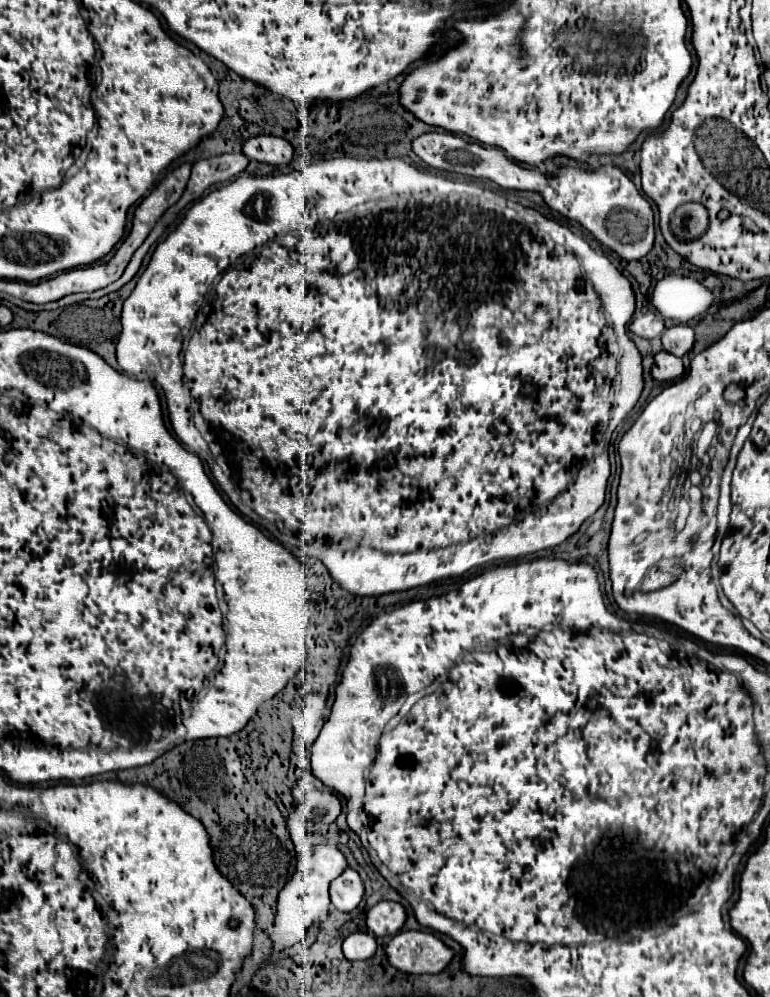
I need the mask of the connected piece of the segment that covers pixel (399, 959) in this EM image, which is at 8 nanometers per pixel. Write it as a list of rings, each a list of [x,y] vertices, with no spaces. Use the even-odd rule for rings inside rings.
[[[408,930],[394,936],[386,946],[390,966],[406,974],[438,974],[442,972],[454,952],[430,932]]]

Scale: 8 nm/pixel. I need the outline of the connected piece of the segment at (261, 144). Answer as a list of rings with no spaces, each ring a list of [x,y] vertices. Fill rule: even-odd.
[[[256,136],[244,142],[242,152],[258,162],[266,164],[288,164],[292,160],[294,148],[290,142],[278,136]]]

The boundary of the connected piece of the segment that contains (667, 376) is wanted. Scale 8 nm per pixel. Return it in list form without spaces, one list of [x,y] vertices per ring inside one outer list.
[[[662,350],[654,356],[654,366],[652,366],[652,378],[656,382],[672,382],[682,378],[684,374],[684,364],[682,358],[672,356],[670,352]]]

